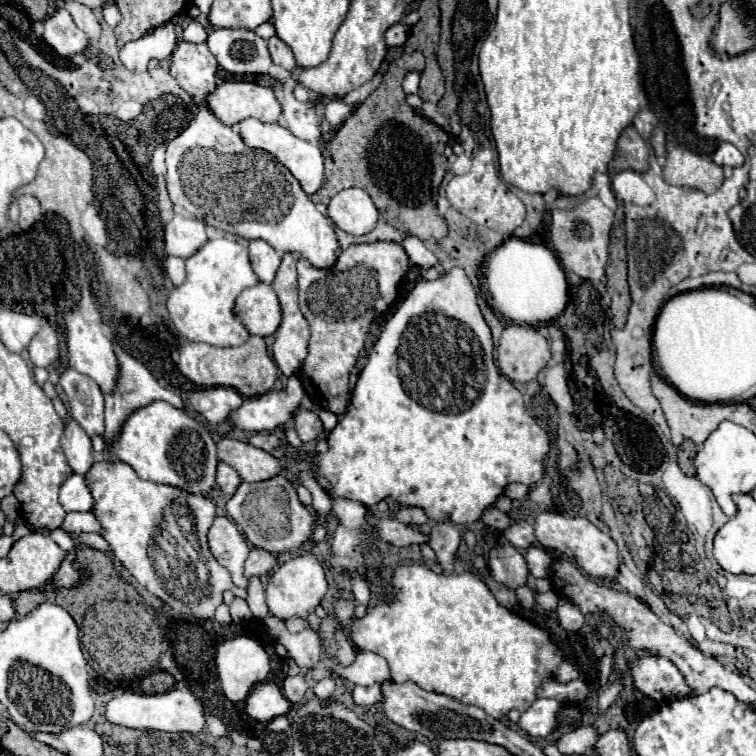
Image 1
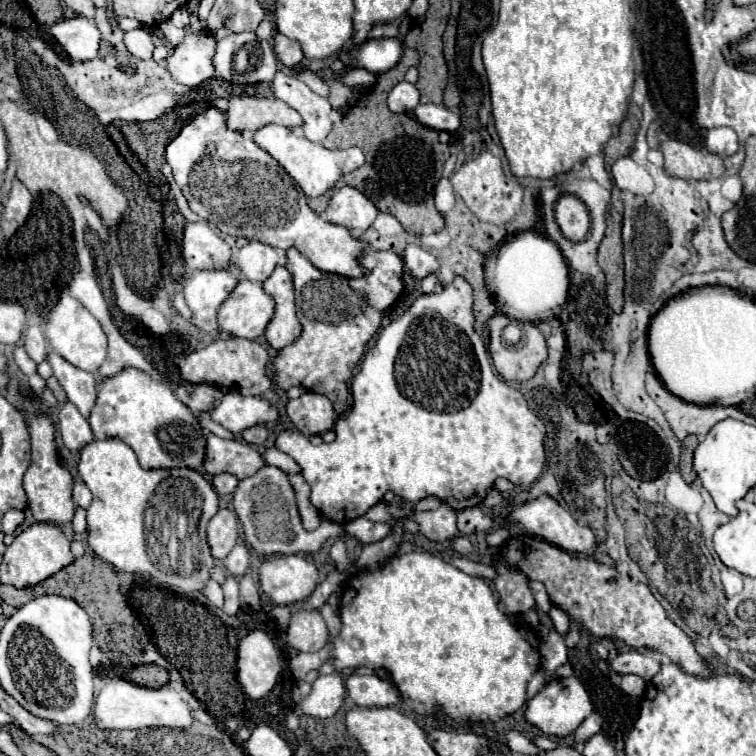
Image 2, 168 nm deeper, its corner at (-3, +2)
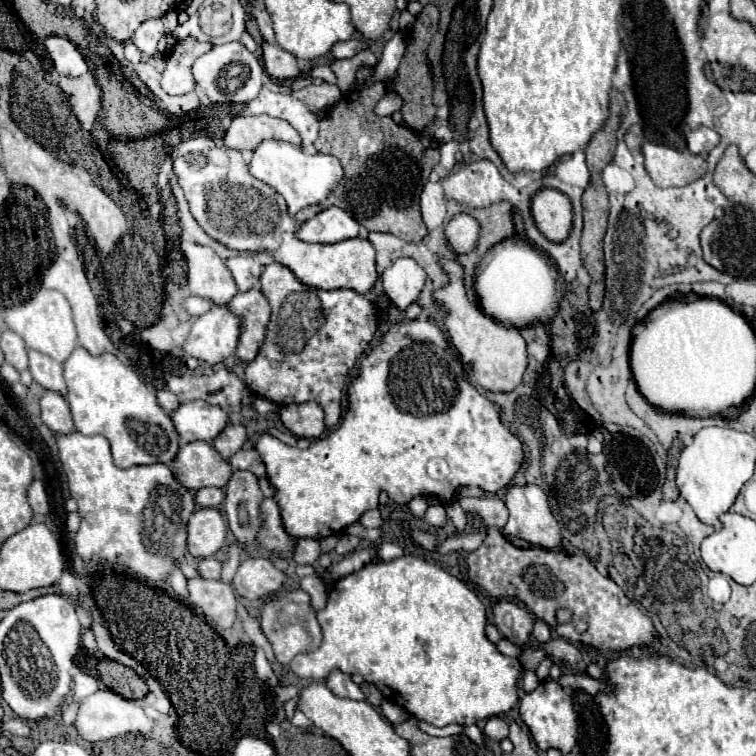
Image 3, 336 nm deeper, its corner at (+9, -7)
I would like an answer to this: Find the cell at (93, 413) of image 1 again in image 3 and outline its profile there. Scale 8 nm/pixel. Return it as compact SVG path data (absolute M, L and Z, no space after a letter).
M30 351L28 357L30 357L30 373L32 373L34 381L40 383L44 389L56 391L62 397L66 397L68 385L64 381L62 367L56 361L52 361L48 355L38 353L38 351Z

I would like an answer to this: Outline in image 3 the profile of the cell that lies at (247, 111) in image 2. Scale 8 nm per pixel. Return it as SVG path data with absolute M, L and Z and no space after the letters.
M238 115L232 119L232 125L228 127L224 135L224 145L230 149L256 149L256 145L264 139L280 139L288 141L292 145L300 145L298 131L284 119L276 119L270 115L256 115L256 117L244 117Z

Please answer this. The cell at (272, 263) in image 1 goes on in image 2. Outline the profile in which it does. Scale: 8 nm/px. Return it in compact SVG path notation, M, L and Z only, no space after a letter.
M250 240L244 248L238 250L236 264L248 280L262 284L278 266L278 254L272 246Z

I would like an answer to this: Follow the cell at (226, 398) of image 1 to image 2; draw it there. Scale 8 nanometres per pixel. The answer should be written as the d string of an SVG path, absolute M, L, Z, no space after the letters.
M180 384L176 388L176 396L192 412L204 412L204 410L210 410L220 400L222 390L218 390L210 384Z

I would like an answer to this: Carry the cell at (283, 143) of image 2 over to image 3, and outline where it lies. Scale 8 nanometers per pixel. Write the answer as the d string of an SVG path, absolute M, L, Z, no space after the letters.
M276 139L262 141L254 149L254 155L250 161L250 173L256 179L274 187L286 199L290 215L294 215L296 211L300 211L308 205L318 205L320 201L324 201L326 195L344 177L344 169L342 169L342 163L338 161L338 157L324 155L324 153L306 155L300 147L294 147L290 143L276 141Z

